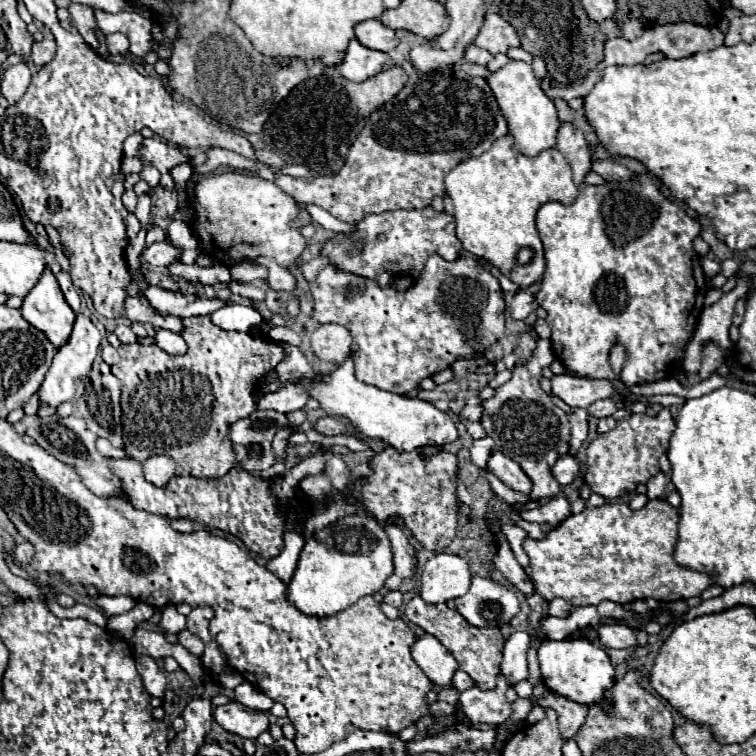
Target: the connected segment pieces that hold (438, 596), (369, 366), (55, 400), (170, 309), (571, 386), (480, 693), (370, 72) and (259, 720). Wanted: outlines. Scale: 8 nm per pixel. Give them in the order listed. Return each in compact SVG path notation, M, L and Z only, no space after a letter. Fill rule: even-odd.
M440 552L426 562L420 576L420 598L426 604L440 604L464 596L468 588L470 570L462 556Z
M432 254L416 282L406 290L380 288L376 280L364 280L364 276L352 276L352 272L340 272L340 268L328 264L310 282L310 292L314 298L312 318L316 322L334 322L348 328L352 336L350 358L356 366L356 378L400 396L416 390L424 378L446 370L456 360L476 358L504 334L502 288L486 268L470 258L448 262L442 256Z
M78 314L76 316L76 322L74 322L74 330L68 338L68 342L64 344L64 348L58 348L56 356L54 356L54 362L52 362L52 368L48 370L46 378L44 378L44 384L40 386L38 390L38 396L40 396L40 404L48 404L52 408L56 408L58 404L62 402L70 402L76 394L76 388L78 388L78 382L82 378L88 376L90 368L92 368L92 360L98 352L98 346L100 346L100 332L98 328L90 322L90 318Z
M148 286L146 290L142 290L140 296L144 296L150 308L154 308L158 314L178 316L178 318L212 314L214 310L224 306L224 302L218 298L206 298L206 296L194 296L194 294L174 294L158 286Z
M576 374L552 376L552 394L562 398L568 406L588 408L592 402L614 396L614 388L608 380L588 380Z
M501 674L498 676L496 688L482 690L482 688L470 688L460 694L460 704L464 714L472 724L484 722L490 726L502 724L510 716L510 704L504 696L508 690L508 680Z
M354 38L346 50L342 64L336 70L352 82L364 82L376 76L378 72L382 72L388 66L388 62L390 62L390 56L386 52L370 50Z
M232 700L214 710L214 720L228 732L240 738L258 738L262 732L270 728L268 716L260 716L260 711L250 711L240 702ZM258 712L258 713L256 713Z

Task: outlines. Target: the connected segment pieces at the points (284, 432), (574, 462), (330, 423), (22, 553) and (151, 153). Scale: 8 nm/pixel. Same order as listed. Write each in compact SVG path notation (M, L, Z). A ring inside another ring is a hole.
M280 428L280 432L276 432L274 440L272 440L272 448L276 458L284 458L286 456L286 448L288 448L288 436L292 434L290 428Z
M566 454L566 456L558 458L558 462L556 462L556 466L552 468L552 472L554 472L556 480L558 480L562 486L566 486L566 484L574 482L574 478L580 476L582 470L580 470L578 458L572 456L572 454Z
M326 416L326 418L320 418L318 422L316 422L316 426L314 426L318 432L322 432L322 434L326 434L326 436L334 436L334 434L342 434L342 432L346 432L346 426L342 426L336 418L332 418L332 416Z
M24 542L24 544L18 544L14 548L14 560L20 564L20 566L28 566L30 560L34 556L34 548L30 542Z
M144 138L142 146L138 150L138 158L156 166L160 172L168 172L170 168L188 162L186 156L182 156L182 152L170 144L166 144L164 140L154 140L154 138Z

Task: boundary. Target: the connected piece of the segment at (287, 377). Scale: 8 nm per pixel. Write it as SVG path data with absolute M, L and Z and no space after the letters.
M280 342L280 346L286 352L286 358L276 366L276 372L280 374L282 382L292 382L296 378L312 376L314 374L310 364L306 362L306 358L304 358L304 354L300 352L298 346L290 346L290 344L284 344L284 342Z

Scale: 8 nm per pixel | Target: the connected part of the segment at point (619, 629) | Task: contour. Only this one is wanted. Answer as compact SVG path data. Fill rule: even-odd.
M602 624L598 626L598 638L604 648L632 648L636 646L634 630L622 624Z

